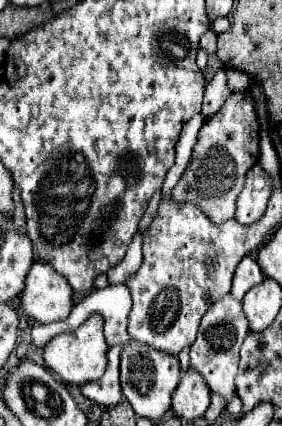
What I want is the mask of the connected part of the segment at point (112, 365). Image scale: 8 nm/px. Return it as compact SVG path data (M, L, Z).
M119 345L109 347L109 363L107 363L107 371L103 373L103 377L81 385L81 393L87 399L105 407L113 407L123 399L121 385L119 385L119 355L121 355Z

